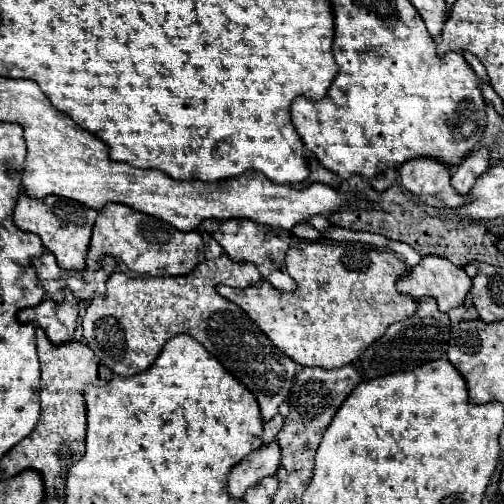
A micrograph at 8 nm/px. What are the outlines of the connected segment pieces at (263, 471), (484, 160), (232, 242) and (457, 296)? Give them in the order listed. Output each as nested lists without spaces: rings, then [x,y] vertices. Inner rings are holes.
[[[277,437],[269,443],[269,445],[263,445],[261,449],[249,453],[241,463],[237,463],[231,473],[229,473],[229,495],[235,497],[235,499],[241,499],[245,489],[253,487],[257,481],[265,479],[265,477],[271,477],[277,473],[277,467],[279,467],[279,461],[281,461],[281,449],[279,449],[279,443],[277,443]]]
[[[485,149],[473,151],[461,165],[455,167],[453,175],[451,175],[451,185],[459,195],[467,195],[471,191],[471,187],[475,185],[477,177],[481,173],[485,173],[489,167],[489,153],[485,153]]]
[[[207,219],[207,221],[203,221],[203,229],[223,247],[225,255],[231,261],[249,261],[249,263],[257,265],[263,279],[269,281],[279,291],[293,291],[295,289],[295,281],[289,277],[289,273],[285,269],[285,255],[289,249],[291,231],[269,229],[265,225],[257,225],[249,219],[227,219],[227,221]]]
[[[423,257],[407,277],[397,281],[397,289],[415,301],[421,297],[433,297],[437,307],[445,313],[453,307],[465,305],[465,295],[471,289],[471,279],[465,269],[449,265],[449,261],[443,257]]]

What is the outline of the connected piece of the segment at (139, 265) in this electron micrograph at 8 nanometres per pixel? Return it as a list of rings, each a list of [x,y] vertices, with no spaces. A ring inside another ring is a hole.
[[[109,203],[103,211],[99,211],[87,255],[87,269],[95,269],[95,263],[105,255],[121,261],[135,277],[187,275],[205,259],[203,239],[197,231],[177,231],[173,225],[121,203]]]

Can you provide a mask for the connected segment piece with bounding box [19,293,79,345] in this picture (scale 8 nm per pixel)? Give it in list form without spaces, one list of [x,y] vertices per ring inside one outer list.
[[[67,293],[67,297],[69,299],[65,299],[63,303],[45,299],[35,309],[21,309],[19,321],[35,323],[37,327],[41,327],[45,331],[45,335],[49,337],[49,341],[53,345],[65,345],[73,339],[73,333],[77,327],[77,317],[79,317],[75,299],[71,297],[71,293]]]

